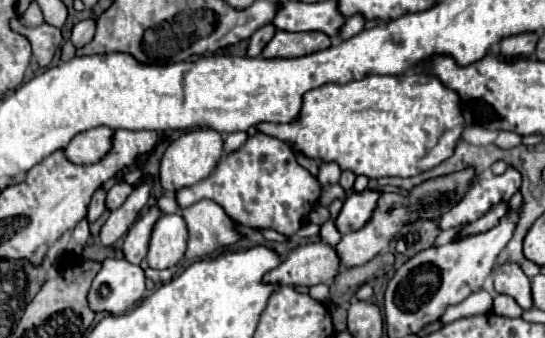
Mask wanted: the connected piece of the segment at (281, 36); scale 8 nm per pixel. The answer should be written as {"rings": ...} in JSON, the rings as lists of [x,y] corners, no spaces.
{"rings":[[[277,31],[275,37],[265,45],[263,57],[303,57],[321,49],[331,47],[331,37],[321,31],[305,31],[305,33],[289,33]]]}

